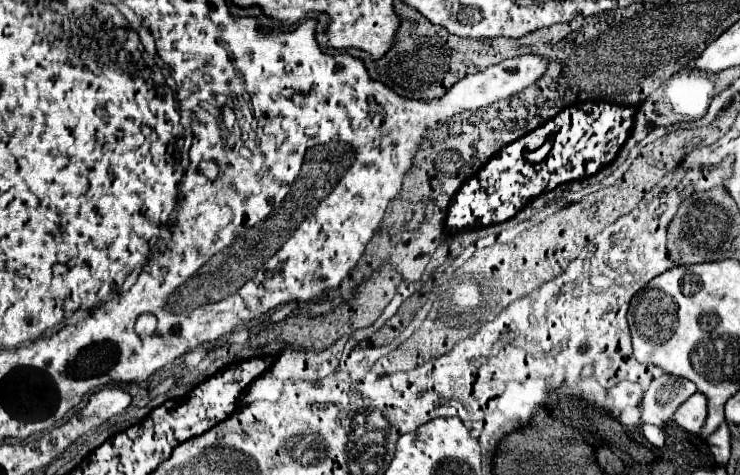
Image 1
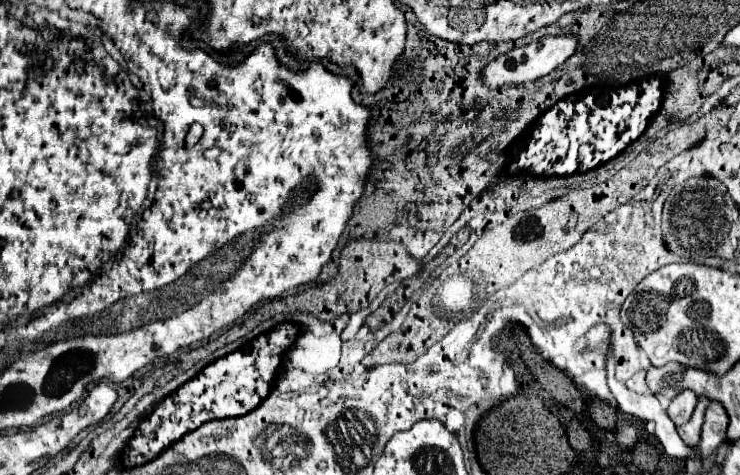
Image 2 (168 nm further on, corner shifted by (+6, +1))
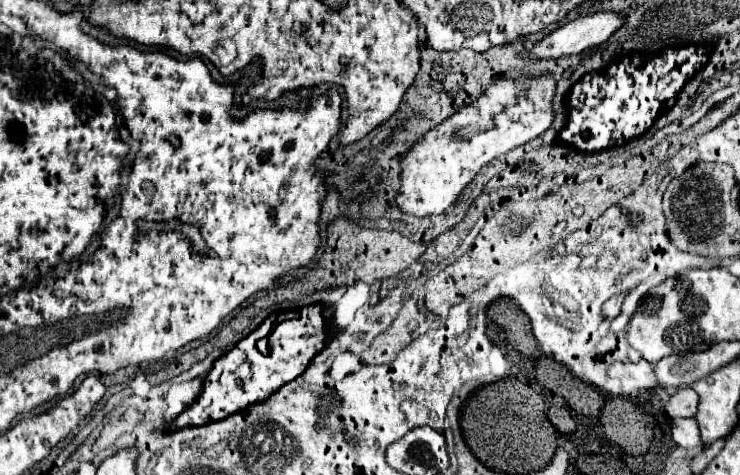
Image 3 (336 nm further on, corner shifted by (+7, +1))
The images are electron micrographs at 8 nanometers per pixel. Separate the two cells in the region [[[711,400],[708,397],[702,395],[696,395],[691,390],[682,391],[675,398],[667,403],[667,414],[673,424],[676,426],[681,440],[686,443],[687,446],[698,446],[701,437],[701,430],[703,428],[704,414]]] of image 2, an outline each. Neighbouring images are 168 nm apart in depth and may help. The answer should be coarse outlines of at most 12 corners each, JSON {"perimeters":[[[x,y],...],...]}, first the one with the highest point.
{"perimeters":[[[679,393],[667,403],[667,414],[676,427],[690,421],[698,396]],[[698,395],[690,421],[676,427],[687,446],[698,446],[711,400]]]}

